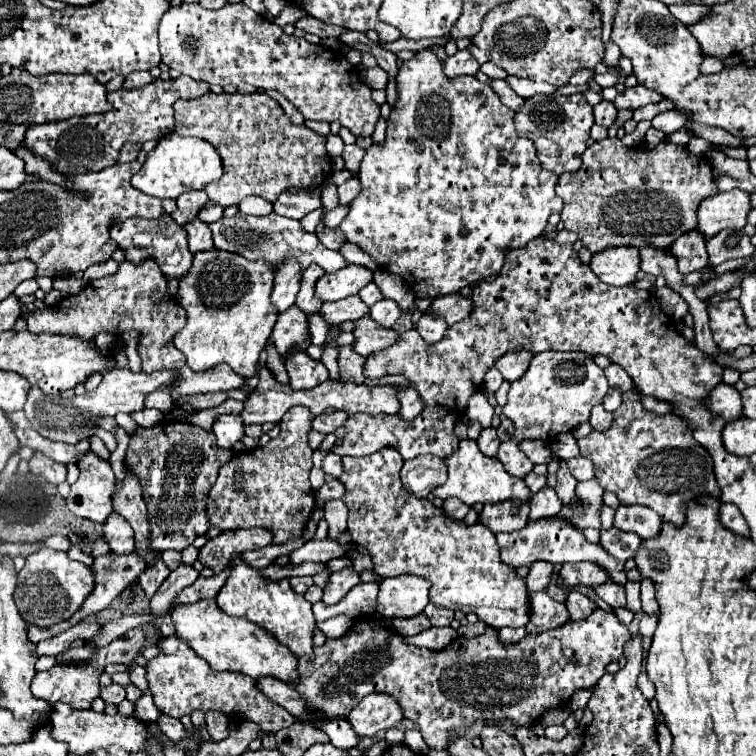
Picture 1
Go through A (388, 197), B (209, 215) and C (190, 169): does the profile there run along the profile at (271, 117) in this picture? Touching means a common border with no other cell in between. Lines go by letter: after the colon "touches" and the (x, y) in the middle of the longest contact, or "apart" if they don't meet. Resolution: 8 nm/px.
A: apart
B: touches (216, 203)
C: touches (212, 146)

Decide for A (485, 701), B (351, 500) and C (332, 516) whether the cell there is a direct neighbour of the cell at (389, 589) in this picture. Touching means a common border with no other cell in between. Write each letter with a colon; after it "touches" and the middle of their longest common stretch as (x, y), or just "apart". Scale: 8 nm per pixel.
A: touches (380, 614)
B: touches (414, 575)
C: apart

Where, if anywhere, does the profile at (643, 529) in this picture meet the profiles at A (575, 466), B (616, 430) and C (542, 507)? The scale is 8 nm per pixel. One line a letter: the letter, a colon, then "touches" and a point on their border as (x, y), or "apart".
A: apart
B: touches (646, 506)
C: apart

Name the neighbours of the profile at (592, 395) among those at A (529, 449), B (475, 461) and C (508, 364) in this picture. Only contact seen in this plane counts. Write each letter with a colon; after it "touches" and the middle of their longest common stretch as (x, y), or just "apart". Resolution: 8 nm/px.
A: touches (525, 453)
B: touches (507, 471)
C: touches (525, 370)

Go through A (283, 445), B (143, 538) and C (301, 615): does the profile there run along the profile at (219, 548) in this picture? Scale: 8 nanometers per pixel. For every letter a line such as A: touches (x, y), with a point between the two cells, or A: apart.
A: touches (253, 526)
B: apart
C: touches (231, 556)

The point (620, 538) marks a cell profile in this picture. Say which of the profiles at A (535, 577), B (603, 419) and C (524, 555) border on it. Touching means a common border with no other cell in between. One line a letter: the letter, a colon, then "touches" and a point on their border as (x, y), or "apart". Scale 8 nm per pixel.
A: apart
B: apart
C: touches (610, 553)

